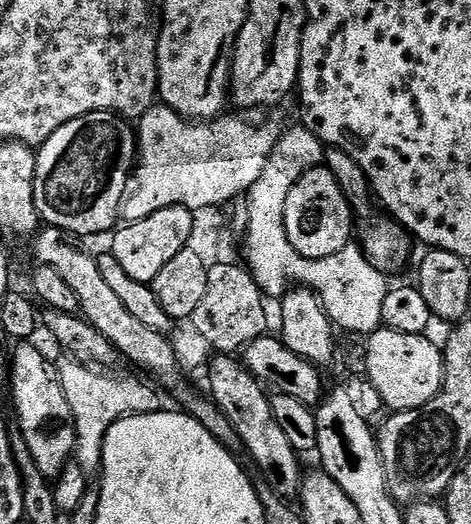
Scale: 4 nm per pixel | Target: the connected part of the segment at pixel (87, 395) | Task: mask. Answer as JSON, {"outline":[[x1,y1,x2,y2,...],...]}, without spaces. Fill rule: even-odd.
{"outline":[[77,361,59,364,62,377,62,389,66,389,66,401,70,401,70,409,74,409,74,429,76,430,75,463,83,471,91,472,92,467,99,468,104,453,104,438,119,419,125,415,149,415,161,410,160,395,152,387,139,383,136,379,115,379,112,373]]}

